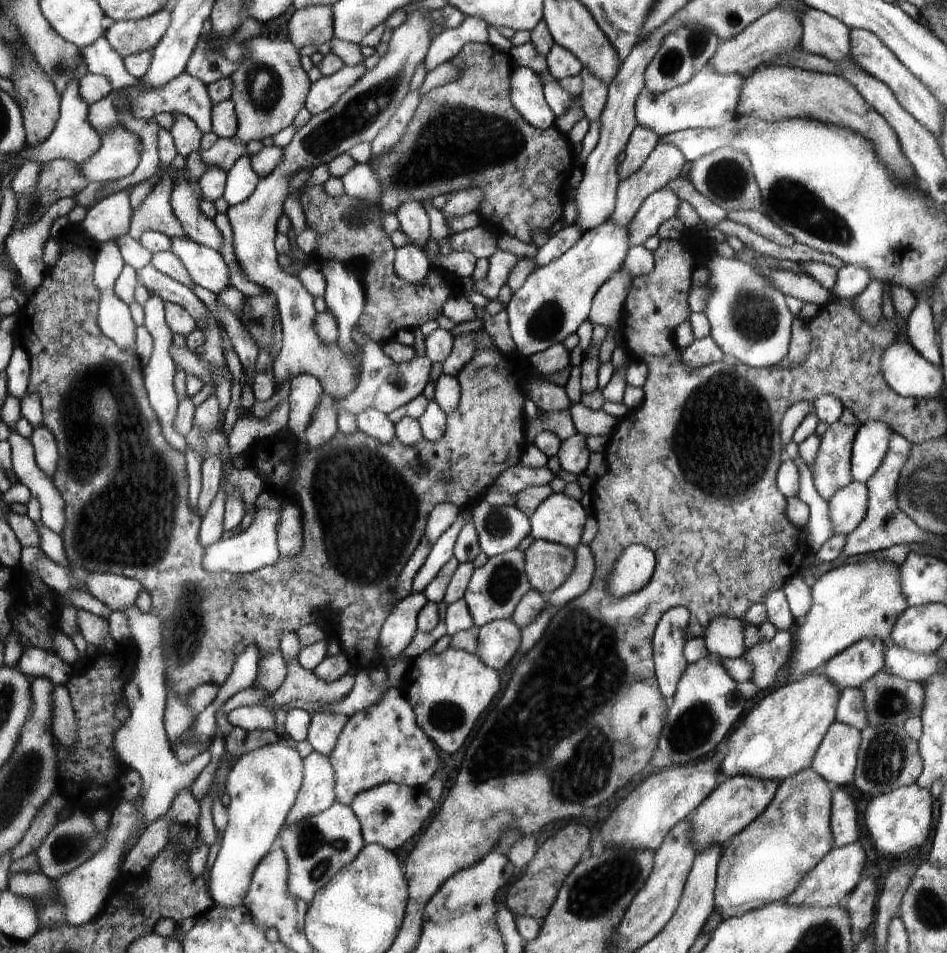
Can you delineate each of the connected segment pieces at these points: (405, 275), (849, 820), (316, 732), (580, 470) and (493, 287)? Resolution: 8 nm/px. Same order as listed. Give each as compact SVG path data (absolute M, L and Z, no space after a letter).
M409 245L395 249L393 265L400 278L417 283L423 281L431 262L422 249L416 245Z
M835 786L833 791L832 834L834 848L843 847L858 840L858 812L854 800L844 792L846 787Z
M314 713L311 716L311 723L307 732L307 740L312 744L314 751L318 751L324 756L328 756L336 741L338 735L348 717L344 715L333 715L332 713Z
M576 431L569 438L561 441L557 456L561 468L578 477L585 474L589 466L590 453L585 436Z
M498 249L488 259L489 269L485 279L478 280L472 276L473 290L489 301L496 300L502 286L507 284L510 272L521 259L521 256L516 256L512 252Z

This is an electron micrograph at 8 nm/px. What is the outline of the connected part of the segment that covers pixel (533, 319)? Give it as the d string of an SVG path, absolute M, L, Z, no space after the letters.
M606 221L588 229L576 244L550 264L536 267L526 282L513 292L505 311L515 348L526 358L563 343L589 318L593 298L600 288L622 268L629 246L630 230Z

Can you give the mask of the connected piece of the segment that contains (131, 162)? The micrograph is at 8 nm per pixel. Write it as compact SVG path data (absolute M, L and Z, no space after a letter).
M116 130L112 136L105 133L105 140L101 151L96 154L96 160L80 165L83 171L93 178L93 182L119 181L126 176L132 176L140 162L144 143L136 132L130 130Z

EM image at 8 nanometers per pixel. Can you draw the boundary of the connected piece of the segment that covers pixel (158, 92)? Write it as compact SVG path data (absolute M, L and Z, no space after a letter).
M188 70L178 75L168 87L143 88L143 96L137 103L136 118L152 118L162 112L186 115L203 133L212 131L211 105L206 83L194 77Z

